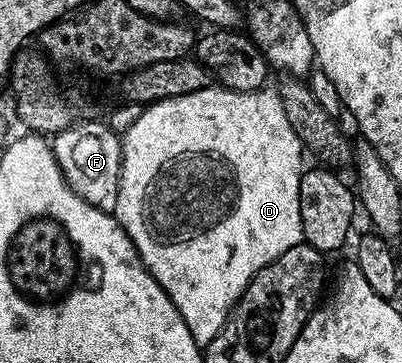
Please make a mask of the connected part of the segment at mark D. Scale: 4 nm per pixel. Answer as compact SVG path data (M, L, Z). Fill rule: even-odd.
M208 87L164 101L150 102L140 112L139 118L133 124L126 126L121 140L123 162L121 163L117 207L113 216L120 227L127 232L127 237L138 251L143 265L153 275L153 279L157 279L165 295L169 295L181 319L185 319L185 327L189 327L189 335L193 335L193 339L200 347L205 347L221 331L221 327L227 321L227 316L231 313L231 308L239 302L240 295L245 291L245 287L249 287L257 271L273 263L273 259L285 255L289 247L303 241L301 207L299 206L299 178L305 169L303 144L293 131L293 127L289 127L289 119L285 119L285 107L281 107L279 94L271 87L258 89L255 93L238 93L222 87Z

